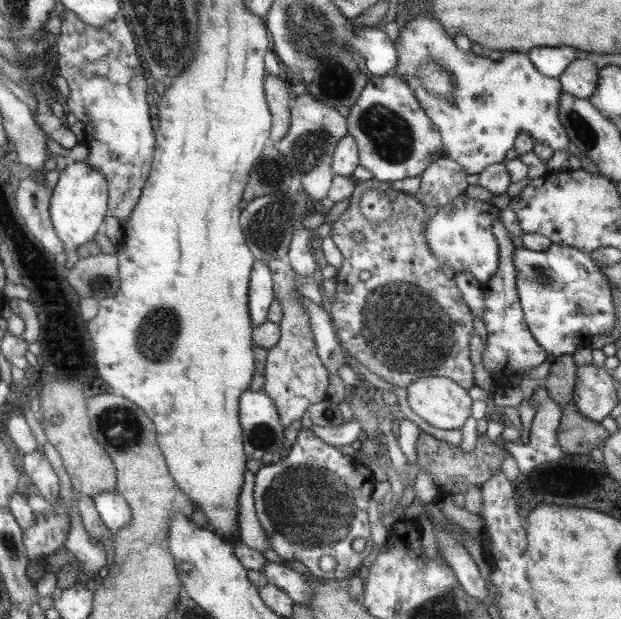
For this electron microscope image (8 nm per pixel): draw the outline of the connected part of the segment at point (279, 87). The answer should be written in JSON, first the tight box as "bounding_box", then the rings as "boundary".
{"bounding_box":[265,76,292,143],"boundary":[[[269,76],[266,79],[265,92],[268,94],[270,110],[273,114],[273,143],[279,142],[288,133],[291,125],[292,112],[289,108],[288,80],[281,81],[279,77]]]}

